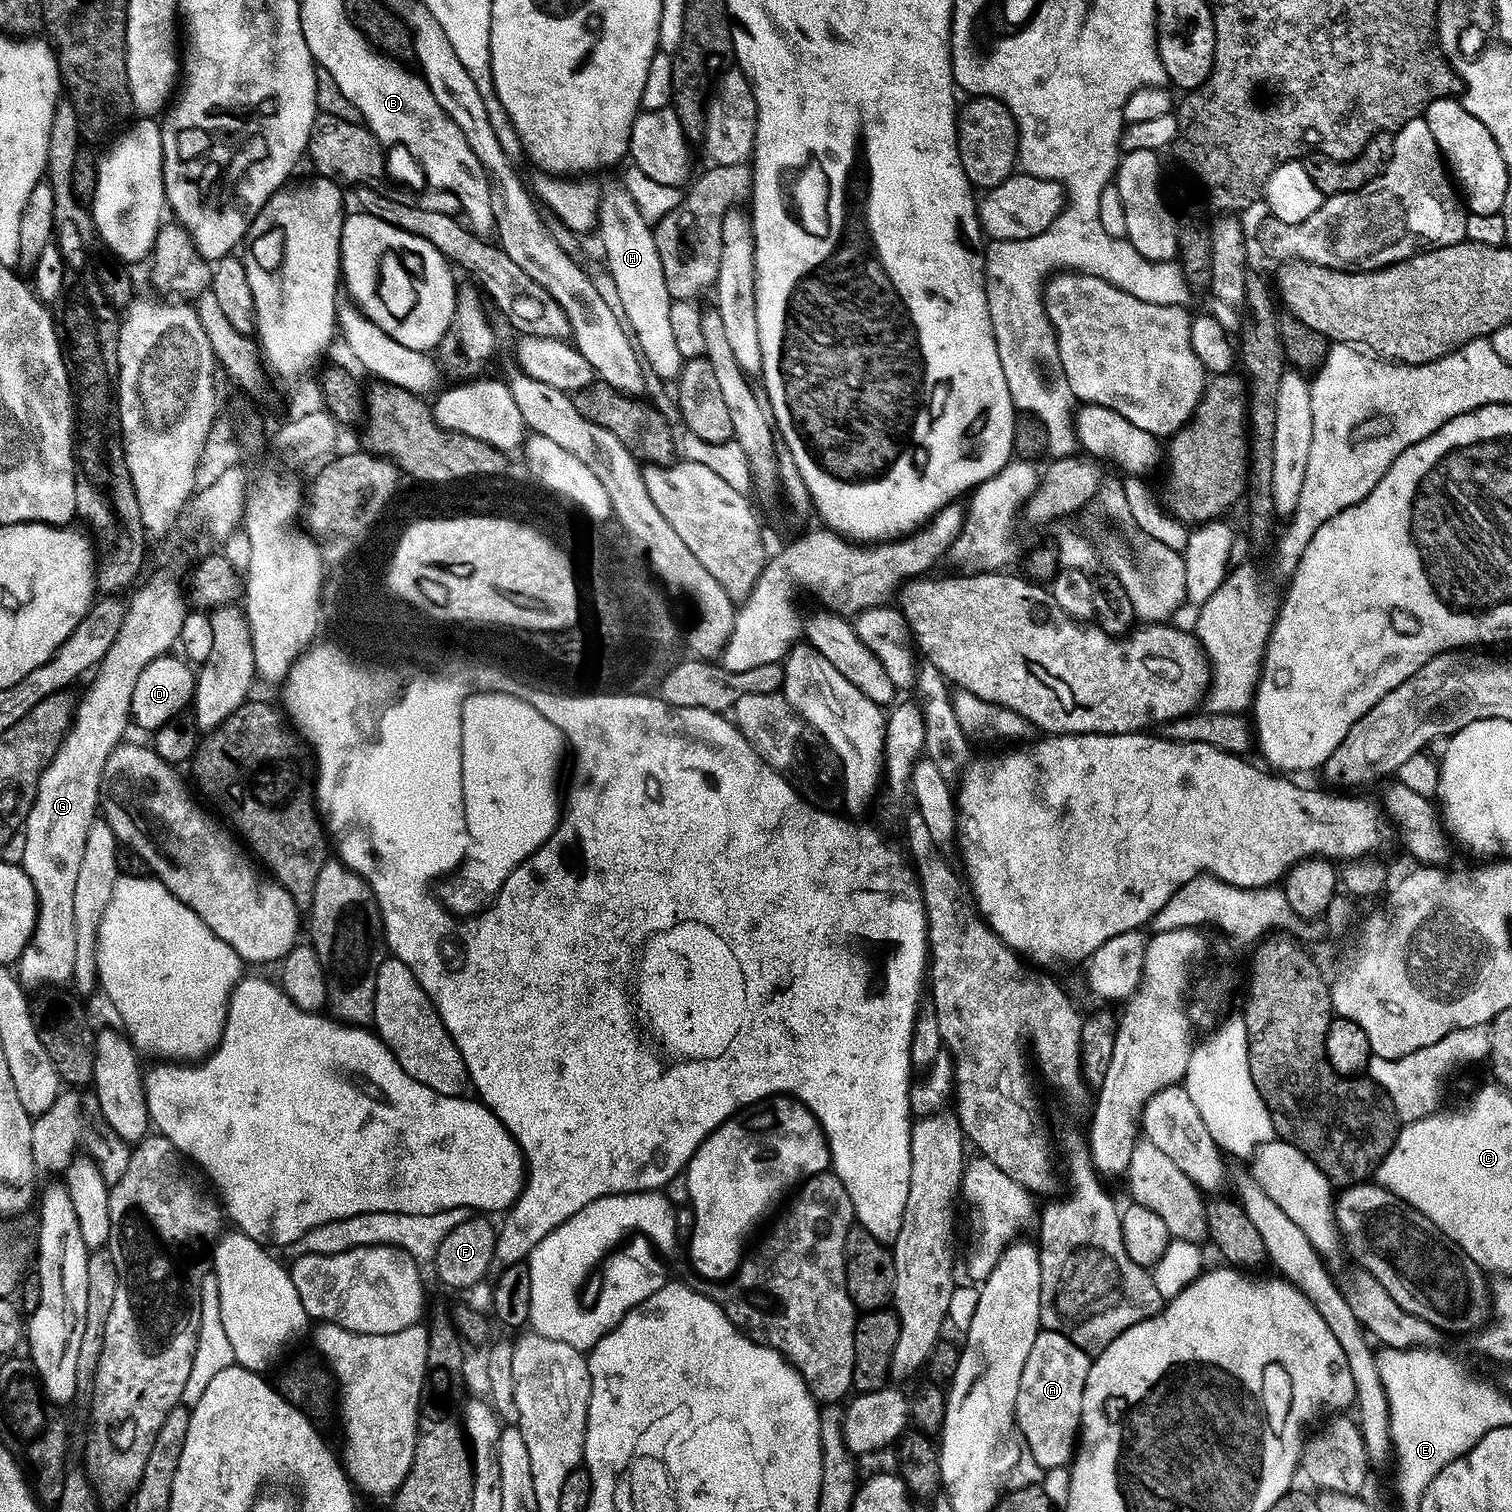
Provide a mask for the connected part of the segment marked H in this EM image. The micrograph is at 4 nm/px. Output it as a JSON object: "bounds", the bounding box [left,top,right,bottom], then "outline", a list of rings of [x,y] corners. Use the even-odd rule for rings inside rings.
{"bounds":[599,186,676,373],"outline":[[[616,186],[599,197],[599,232],[604,256],[608,259],[606,272],[617,286],[625,321],[633,328],[636,336],[644,336],[640,350],[645,352],[646,359],[655,361],[660,364],[660,368],[668,368],[668,372],[672,373],[672,364],[668,364],[668,360],[676,360],[676,356],[660,356],[660,352],[672,352],[673,327],[668,326],[673,299],[663,278],[653,225],[640,213],[634,198],[630,198],[623,186]]]}

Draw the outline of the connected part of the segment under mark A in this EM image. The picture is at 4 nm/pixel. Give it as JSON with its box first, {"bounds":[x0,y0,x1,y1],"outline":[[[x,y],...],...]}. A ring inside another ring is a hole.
{"bounds":[1015,1329,1091,1470],"outline":[[[1041,1329],[1023,1363],[1018,1401],[1015,1402],[1016,1424],[1024,1424],[1019,1433],[1028,1432],[1027,1436],[1032,1436],[1030,1444],[1036,1444],[1036,1440],[1052,1440],[1052,1444],[1056,1444],[1056,1456],[1052,1456],[1052,1460],[1040,1456],[1040,1460],[1044,1460],[1044,1470],[1056,1468],[1056,1460],[1064,1461],[1064,1456],[1073,1459],[1074,1452],[1068,1449],[1068,1445],[1076,1444],[1080,1426],[1076,1412],[1082,1410],[1082,1395],[1091,1361],[1089,1353],[1074,1346],[1064,1335]]]}

